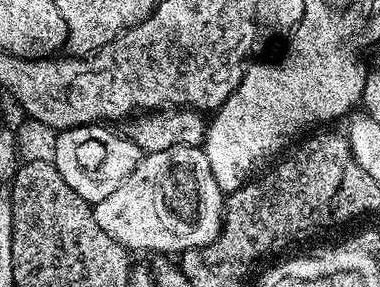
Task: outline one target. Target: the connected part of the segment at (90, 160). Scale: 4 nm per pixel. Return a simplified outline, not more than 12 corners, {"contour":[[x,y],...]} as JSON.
{"contour":[[105,125],[57,132],[53,164],[91,205],[143,152]]}

